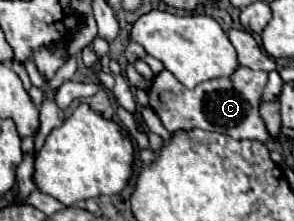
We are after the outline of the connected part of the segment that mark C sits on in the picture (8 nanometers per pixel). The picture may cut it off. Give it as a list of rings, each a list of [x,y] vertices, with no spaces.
[[[239,67],[237,73],[233,73],[233,77],[205,81],[191,91],[191,89],[185,89],[175,79],[173,73],[161,71],[153,79],[153,85],[149,87],[149,105],[159,115],[165,129],[169,129],[171,133],[205,129],[205,131],[229,135],[233,139],[255,139],[263,143],[269,137],[265,123],[259,117],[261,93],[265,85],[267,85],[265,71],[253,71],[253,69]]]

